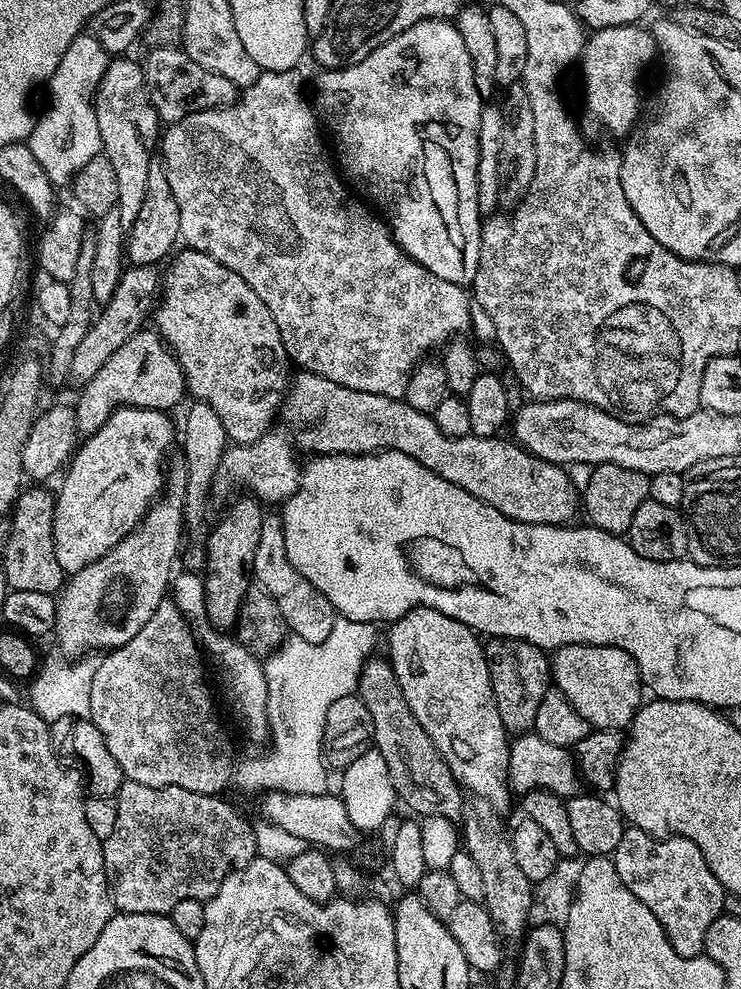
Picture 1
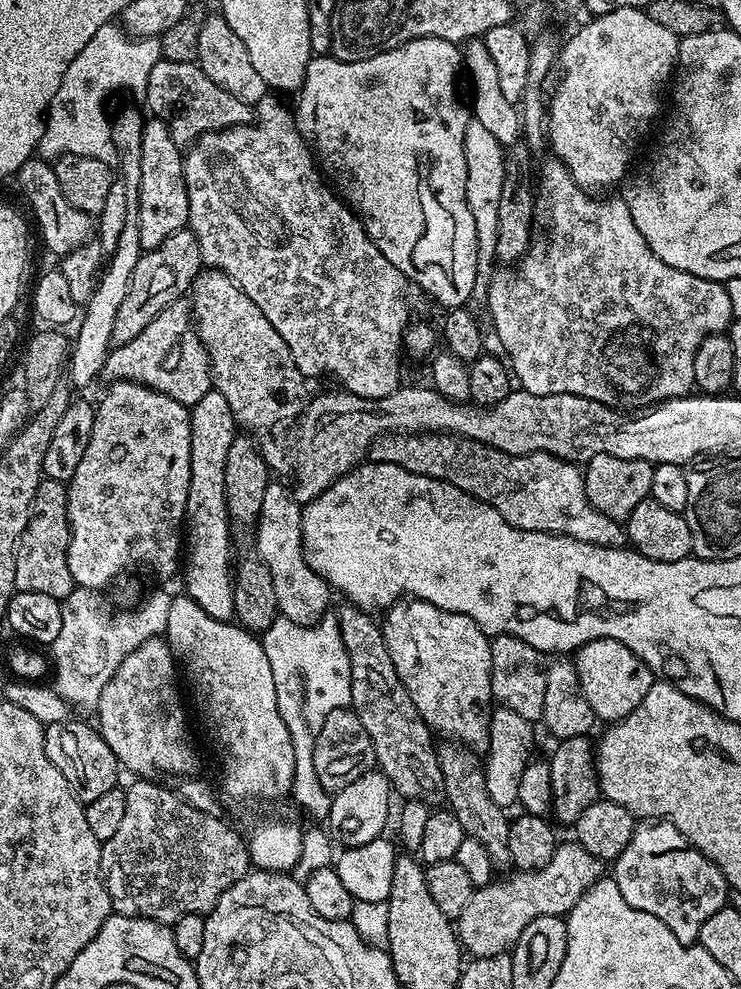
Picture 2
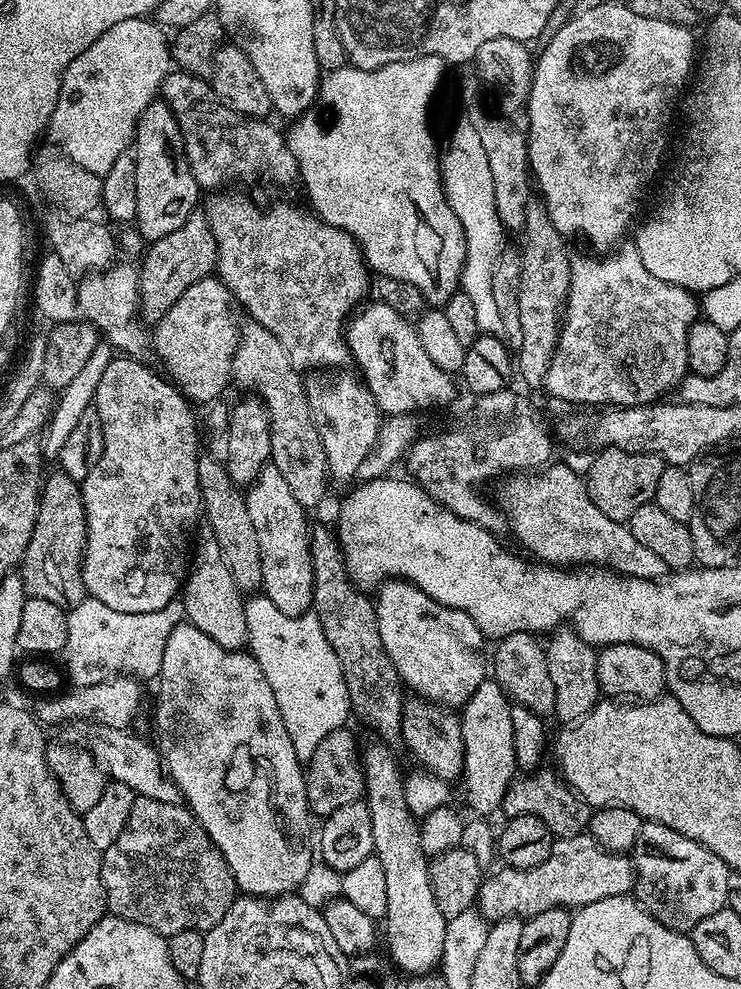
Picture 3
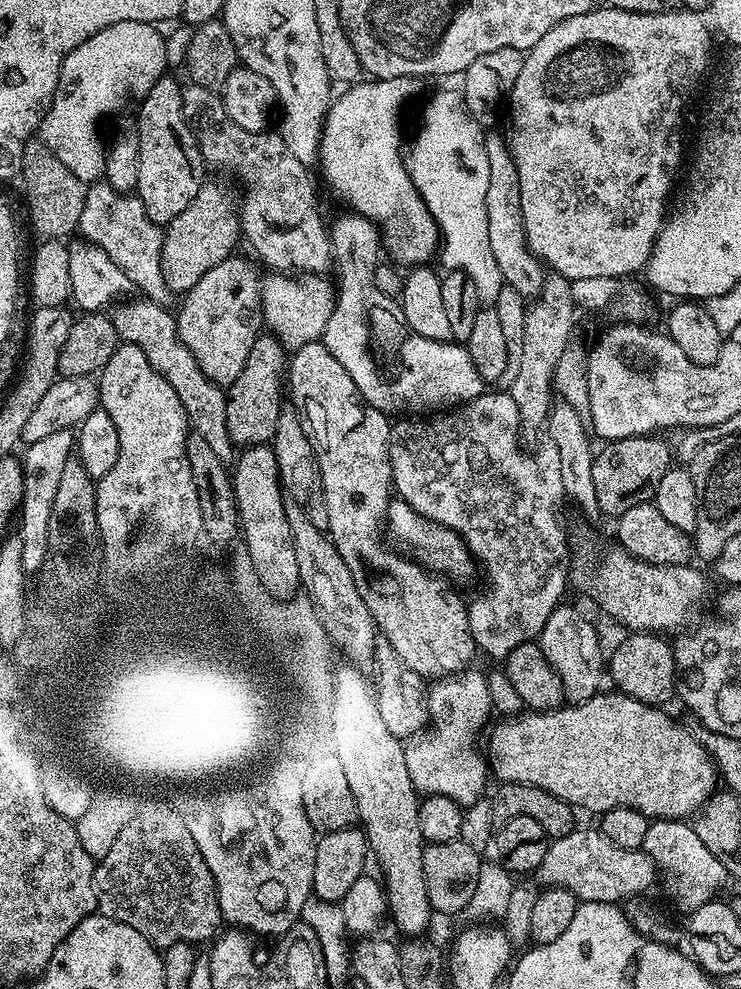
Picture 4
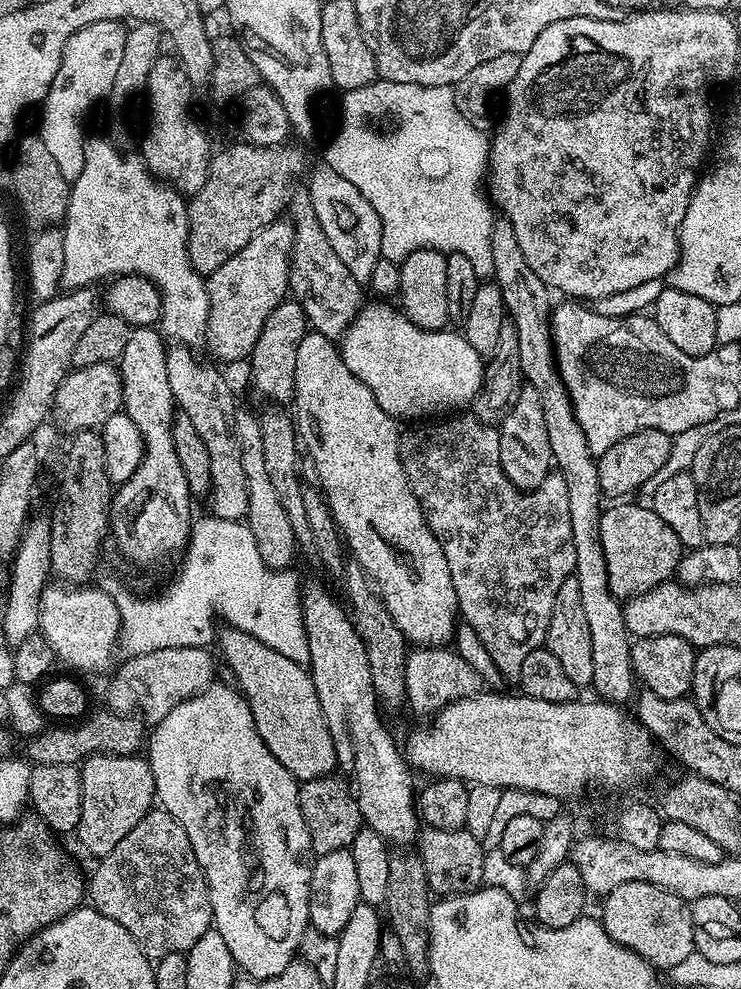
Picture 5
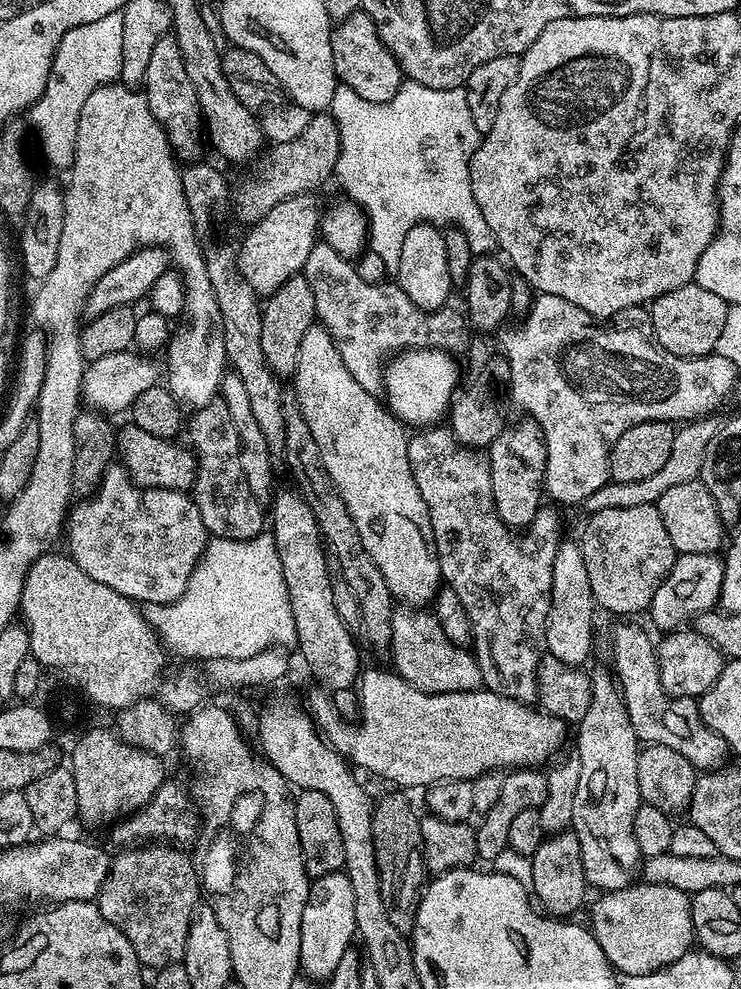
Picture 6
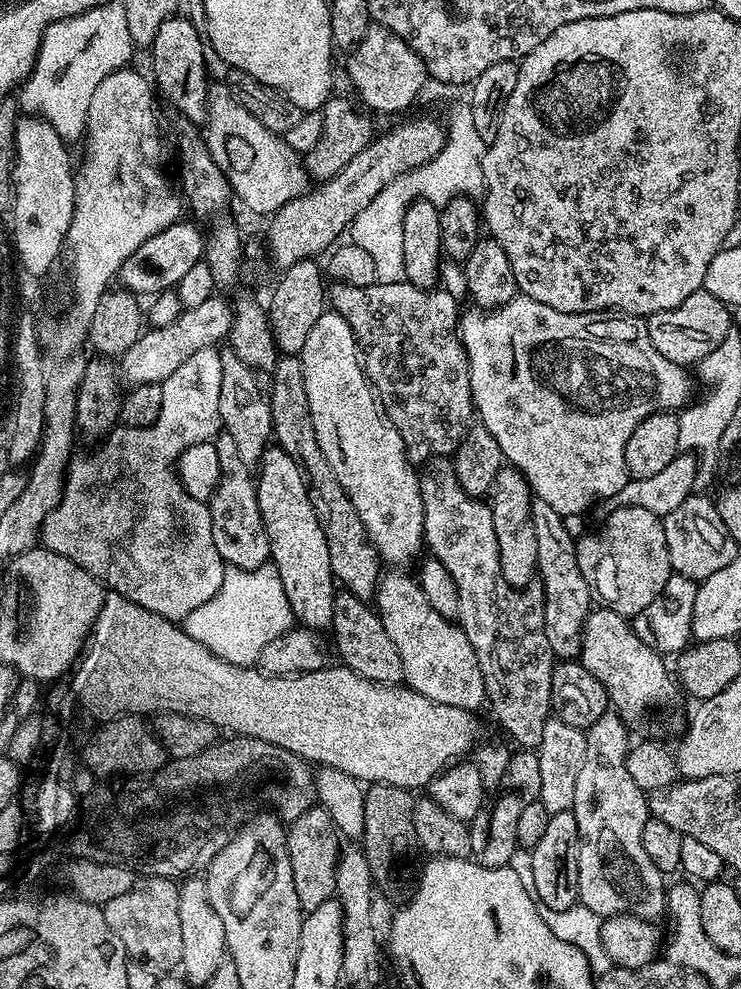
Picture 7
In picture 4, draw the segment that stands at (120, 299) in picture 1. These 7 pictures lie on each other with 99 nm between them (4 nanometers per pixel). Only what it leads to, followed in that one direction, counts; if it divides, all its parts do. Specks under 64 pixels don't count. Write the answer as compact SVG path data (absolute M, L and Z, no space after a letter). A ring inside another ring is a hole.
M206 182L194 194L194 202L178 214L164 228L164 246L162 248L162 274L166 278L166 286L174 294L188 292L218 262L233 255L236 243L241 243L240 214L237 201L220 184Z

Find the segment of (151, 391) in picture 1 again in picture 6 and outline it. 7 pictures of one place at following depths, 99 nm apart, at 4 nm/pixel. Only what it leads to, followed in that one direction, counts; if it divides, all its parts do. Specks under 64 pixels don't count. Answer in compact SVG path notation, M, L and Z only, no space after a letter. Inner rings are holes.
M312 194L286 198L286 202L278 202L274 210L247 229L248 237L238 248L239 270L261 297L271 296L280 289L282 282L303 273L310 250L318 243L322 221L322 208L316 205L316 198Z

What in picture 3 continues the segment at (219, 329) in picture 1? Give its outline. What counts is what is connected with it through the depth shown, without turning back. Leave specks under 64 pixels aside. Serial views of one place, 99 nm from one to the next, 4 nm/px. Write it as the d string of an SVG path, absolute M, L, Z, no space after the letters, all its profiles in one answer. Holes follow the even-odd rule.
M248 322L248 325L243 325L240 344L232 359L232 380L235 387L237 384L240 388L248 388L244 390L264 401L270 422L271 463L282 470L282 478L286 478L290 494L294 494L294 498L298 498L306 510L312 510L323 498L324 487L330 484L330 477L320 441L320 428L313 422L308 409L305 377L293 368L290 358L286 358L286 350L282 350L282 342L278 342L270 330Z

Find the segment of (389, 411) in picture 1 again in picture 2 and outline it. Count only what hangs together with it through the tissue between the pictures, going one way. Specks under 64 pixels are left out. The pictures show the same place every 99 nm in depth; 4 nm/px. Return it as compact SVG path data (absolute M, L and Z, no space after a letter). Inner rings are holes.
M389 432L372 443L367 459L374 464L397 464L408 472L458 486L475 500L494 506L515 528L569 536L607 548L623 545L626 540L625 529L617 521L594 510L590 498L586 498L584 473L571 460L545 452L532 452L529 456L506 454L446 432Z

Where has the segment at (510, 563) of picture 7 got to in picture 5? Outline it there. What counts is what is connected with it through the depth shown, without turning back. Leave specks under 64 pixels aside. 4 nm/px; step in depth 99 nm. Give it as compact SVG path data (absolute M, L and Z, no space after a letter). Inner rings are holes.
M523 385L515 399L504 413L499 428L499 462L508 483L520 491L532 491L548 476L554 461L547 437L546 420L543 417L542 400L538 392L529 385Z

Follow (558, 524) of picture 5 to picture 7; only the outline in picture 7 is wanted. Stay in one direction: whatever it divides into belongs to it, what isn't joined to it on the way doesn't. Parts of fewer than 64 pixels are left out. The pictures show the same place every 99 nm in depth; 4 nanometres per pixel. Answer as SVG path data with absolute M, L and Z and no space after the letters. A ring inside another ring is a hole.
M436 462L431 468L432 472L423 473L420 482L427 551L432 551L429 553L434 559L442 562L446 570L450 570L458 586L460 610L457 621L478 655L488 706L491 706L493 714L511 738L519 743L519 747L534 750L541 744L542 729L552 712L552 674L556 665L556 657L546 637L543 587L533 582L521 590L507 584L499 565L498 542L492 532L489 505L483 499L466 494L466 490L462 490L452 473L451 463Z

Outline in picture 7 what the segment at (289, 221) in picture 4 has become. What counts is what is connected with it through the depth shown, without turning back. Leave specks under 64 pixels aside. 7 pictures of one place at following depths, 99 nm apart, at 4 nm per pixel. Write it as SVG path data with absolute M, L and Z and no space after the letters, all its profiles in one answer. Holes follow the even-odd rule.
M377 282L370 286L333 283L326 292L331 311L350 322L368 383L376 393L384 415L398 430L398 434L402 434L406 454L416 466L427 465L437 458L451 457L456 447L464 441L474 420L468 355L464 352L458 331L462 308L456 305L450 293L440 291L419 288L407 282Z

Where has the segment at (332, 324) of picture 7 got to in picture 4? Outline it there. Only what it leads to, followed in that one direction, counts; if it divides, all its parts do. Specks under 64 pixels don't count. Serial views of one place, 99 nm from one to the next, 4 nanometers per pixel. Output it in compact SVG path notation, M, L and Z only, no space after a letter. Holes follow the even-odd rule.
M323 342L295 349L291 353L286 372L291 403L293 400L297 404L295 407L302 413L304 431L308 433L308 441L316 455L318 470L322 474L328 515L326 532L343 561L349 566L359 594L362 594L363 600L372 611L377 629L387 643L394 646L398 658L402 658L402 662L406 662L406 666L410 666L410 670L414 670L420 676L447 678L465 671L471 665L468 663L471 662L472 655L478 652L475 638L471 634L465 597L460 597L451 588L453 585L447 579L433 574L424 564L399 551L391 552L390 549L384 548L383 542L380 541L380 531L383 533L386 528L388 506L394 499L392 466L388 453L389 417L367 404L358 386L354 386L354 378L346 374L342 362L338 362L338 358L334 358L334 354L326 350Z

